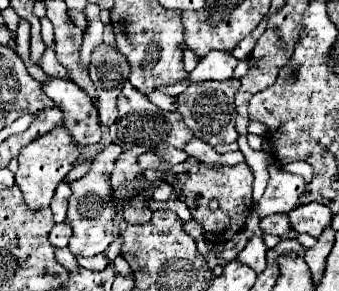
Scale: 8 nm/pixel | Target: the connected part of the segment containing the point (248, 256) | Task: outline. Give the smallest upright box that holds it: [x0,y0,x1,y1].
[237,237,267,273]

